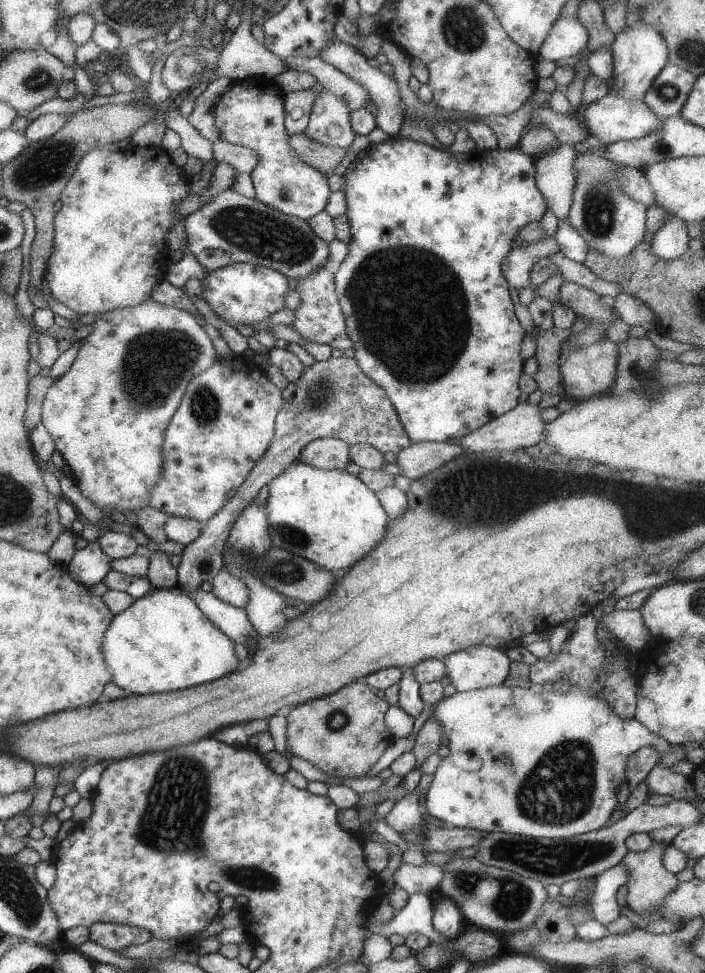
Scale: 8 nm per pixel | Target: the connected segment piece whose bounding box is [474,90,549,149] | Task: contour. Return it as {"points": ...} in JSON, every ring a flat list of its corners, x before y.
{"points":[[536,90,524,108,520,108,520,110,511,116,474,116,474,118,477,122,488,125,490,130,494,132,494,135,497,137,499,149,510,149,518,146,518,142,521,140,522,130,528,125,531,112,537,107,549,107,548,98,548,93]]}

